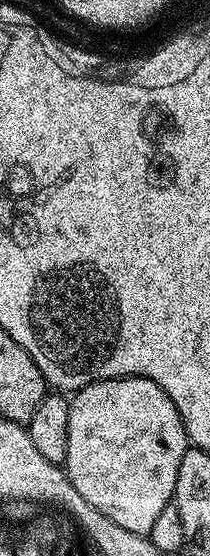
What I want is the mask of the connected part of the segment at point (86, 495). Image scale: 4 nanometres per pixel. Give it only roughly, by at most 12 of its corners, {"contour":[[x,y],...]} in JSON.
{"contour":[[138,376],[72,393],[64,470],[148,537],[187,447]]}

